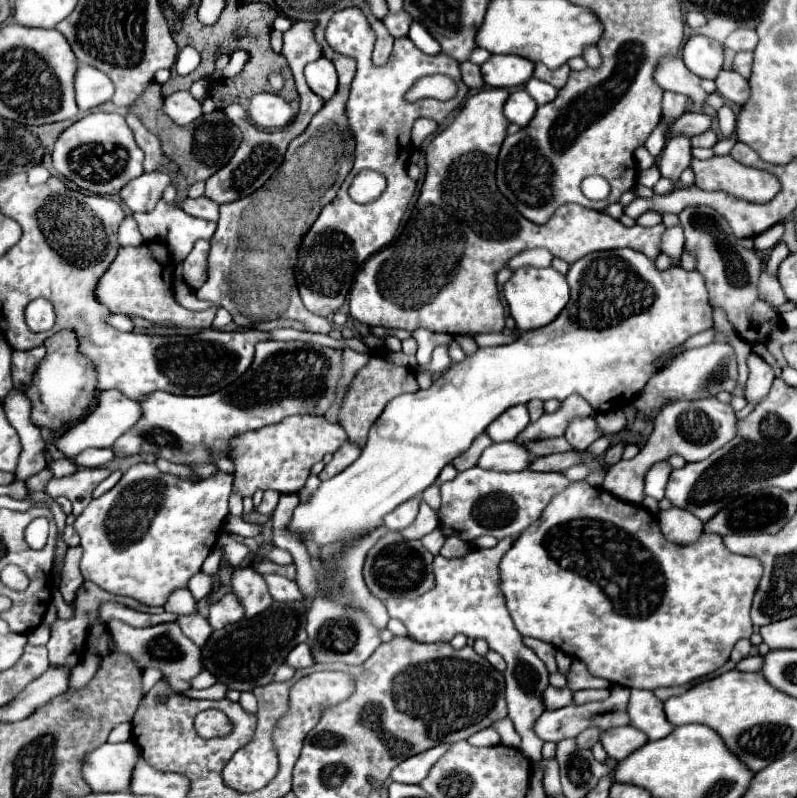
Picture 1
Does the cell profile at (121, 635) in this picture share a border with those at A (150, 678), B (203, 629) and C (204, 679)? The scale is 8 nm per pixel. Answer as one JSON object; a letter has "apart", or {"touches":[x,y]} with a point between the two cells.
{"A":{"touches":[155,668]},"B":{"touches":[186,635]},"C":{"touches":[194,676]}}

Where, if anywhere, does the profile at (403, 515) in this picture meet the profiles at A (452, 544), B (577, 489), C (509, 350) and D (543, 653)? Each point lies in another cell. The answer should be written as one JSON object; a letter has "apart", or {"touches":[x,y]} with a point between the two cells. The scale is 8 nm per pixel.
{"A":"apart","B":"apart","C":{"touches":[400,504]},"D":"apart"}

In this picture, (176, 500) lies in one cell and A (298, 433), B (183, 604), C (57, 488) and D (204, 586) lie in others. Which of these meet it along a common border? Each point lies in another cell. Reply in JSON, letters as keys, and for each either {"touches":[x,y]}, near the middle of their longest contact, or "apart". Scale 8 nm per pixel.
{"A":{"touches":[233,482]},"B":{"touches":[172,593]},"C":{"touches":[84,507]},"D":{"touches":[192,577]}}

